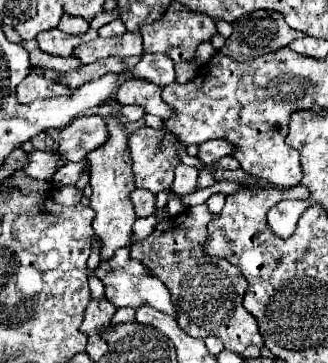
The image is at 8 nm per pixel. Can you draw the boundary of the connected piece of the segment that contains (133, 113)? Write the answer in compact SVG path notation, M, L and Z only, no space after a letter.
M115 102L115 104L117 104L117 108L119 108L119 112L121 112L127 120L131 120L131 122L141 120L141 116L145 114L145 112L141 110L141 106L129 106L129 104L119 104L119 102Z

